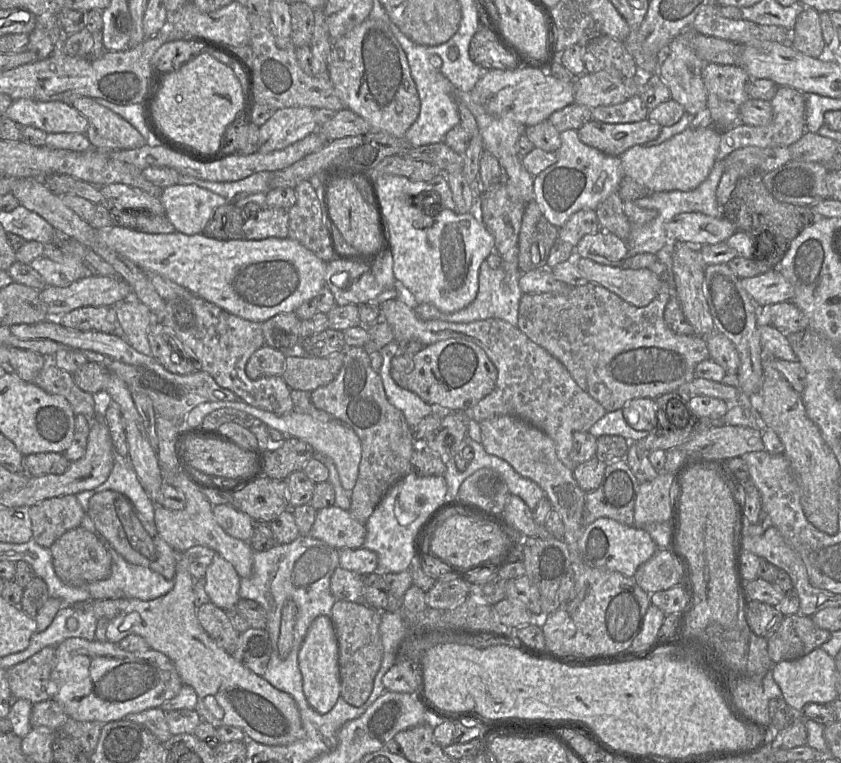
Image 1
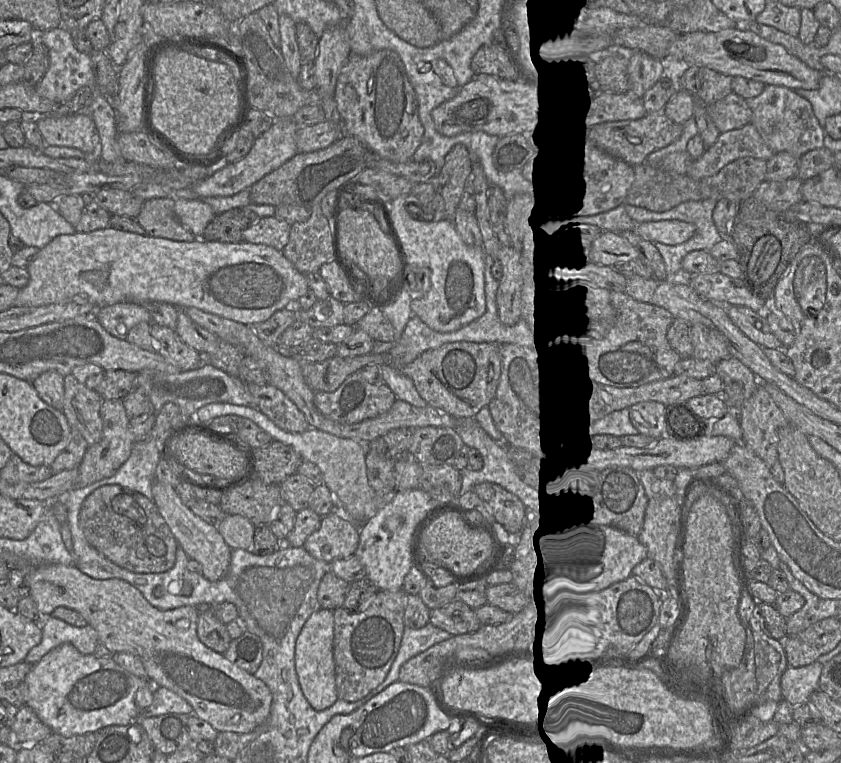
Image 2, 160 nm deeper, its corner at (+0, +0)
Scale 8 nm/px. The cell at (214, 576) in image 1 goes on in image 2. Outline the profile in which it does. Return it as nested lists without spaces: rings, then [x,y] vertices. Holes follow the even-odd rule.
[[[155,480],[152,485],[153,501],[166,521],[171,533],[187,554],[189,559],[196,560],[202,566],[202,575],[211,582],[221,580],[230,567],[232,549],[225,543],[217,527],[206,523],[196,516],[180,499],[170,484]]]

